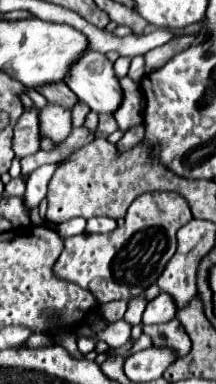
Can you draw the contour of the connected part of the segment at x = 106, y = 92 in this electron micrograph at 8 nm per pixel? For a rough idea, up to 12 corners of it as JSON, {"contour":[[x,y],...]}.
{"contour":[[88,50],[66,84],[96,114],[124,100],[114,64]]}

